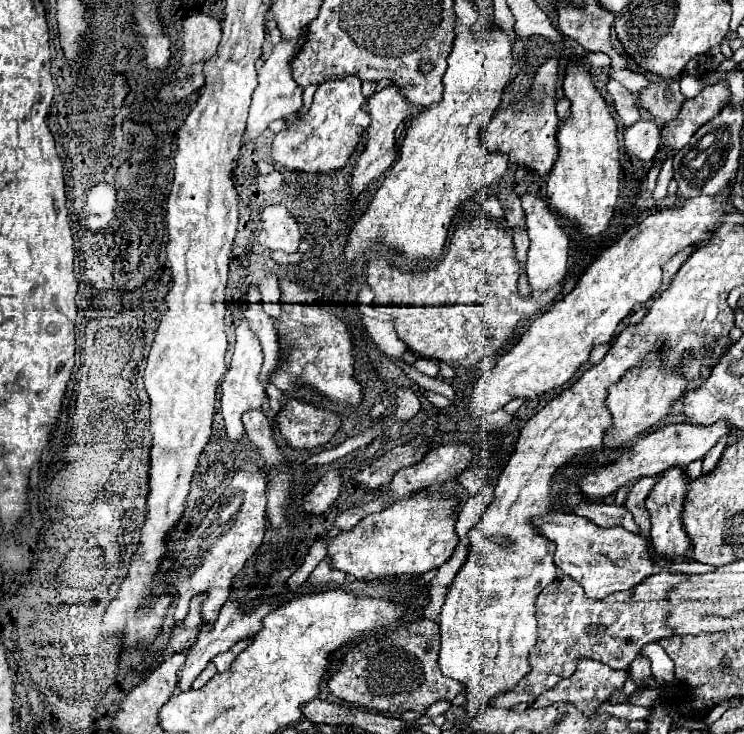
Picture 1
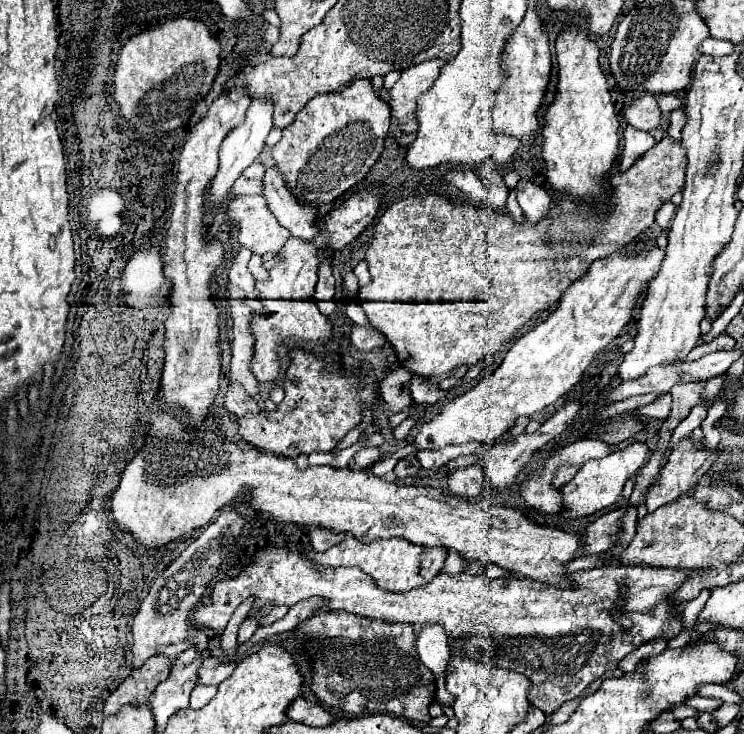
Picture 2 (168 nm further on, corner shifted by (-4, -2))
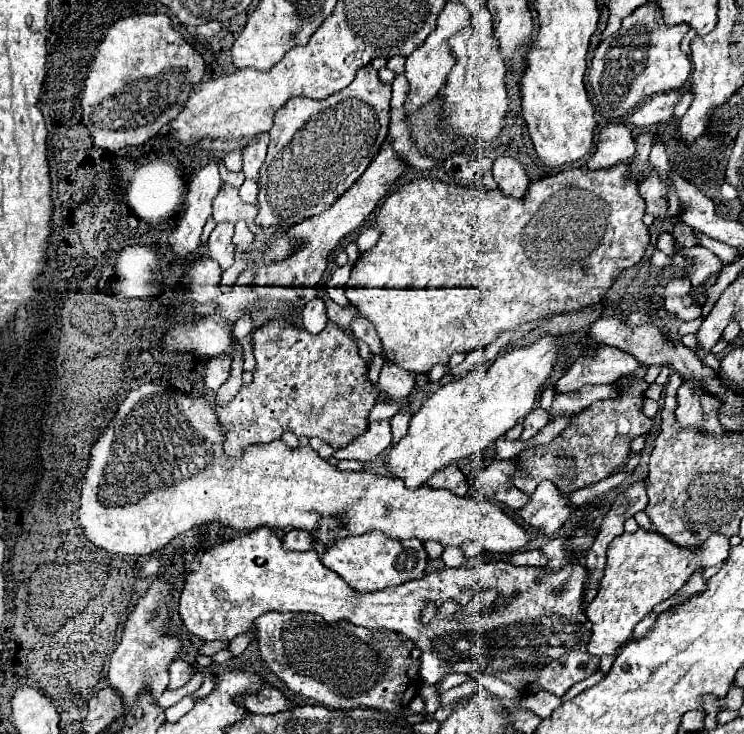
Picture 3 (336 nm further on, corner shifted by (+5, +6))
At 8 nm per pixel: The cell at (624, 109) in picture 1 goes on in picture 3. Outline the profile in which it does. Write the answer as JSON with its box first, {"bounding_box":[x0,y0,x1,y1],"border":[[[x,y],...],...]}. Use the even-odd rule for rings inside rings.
{"bounding_box":[627,92,679,126],"border":[[[659,92],[653,94],[651,100],[647,100],[639,110],[629,114],[627,122],[633,126],[653,126],[653,124],[665,124],[673,118],[673,106],[679,98],[679,92]]]}

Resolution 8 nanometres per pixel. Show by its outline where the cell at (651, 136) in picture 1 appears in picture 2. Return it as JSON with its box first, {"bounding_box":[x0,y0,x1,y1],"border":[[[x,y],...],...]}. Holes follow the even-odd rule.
{"bounding_box":[620,126,656,172],"border":[[[626,126],[624,146],[622,146],[622,154],[620,154],[620,172],[628,170],[654,144],[656,144],[656,140],[654,140],[654,136],[650,132],[642,132],[642,130]]]}

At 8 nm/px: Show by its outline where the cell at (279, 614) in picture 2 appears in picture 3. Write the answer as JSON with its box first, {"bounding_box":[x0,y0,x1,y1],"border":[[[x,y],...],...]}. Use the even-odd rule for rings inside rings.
{"bounding_box":[228,623,255,656],"border":[[[253,623],[251,624],[250,629],[246,633],[236,636],[230,642],[228,649],[233,653],[234,656],[239,656],[240,653],[243,652],[249,645],[251,637],[253,639],[255,638],[255,628]]]}

